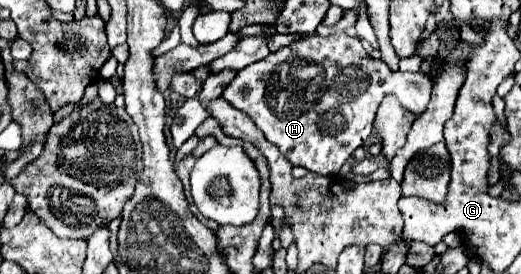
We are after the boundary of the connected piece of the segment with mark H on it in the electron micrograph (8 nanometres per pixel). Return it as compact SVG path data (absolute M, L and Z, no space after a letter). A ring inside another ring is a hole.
M345 32L327 38L311 34L309 38L301 38L291 46L271 52L267 58L255 62L253 66L239 70L229 82L229 86L223 90L223 98L233 108L243 110L247 116L251 116L257 128L265 134L265 138L273 142L289 158L289 162L293 162L293 166L305 166L307 170L319 174L339 174L351 152L367 142L373 130L371 126L375 120L375 112L387 94L397 96L401 106L405 106L413 114L421 114L431 96L429 78L425 78L423 72L393 72L383 60L369 58L363 52L361 42L349 38ZM347 66L349 80L337 80L341 70Z

